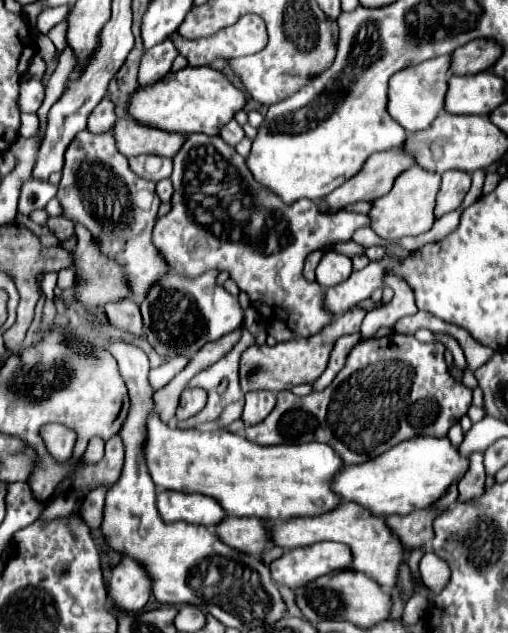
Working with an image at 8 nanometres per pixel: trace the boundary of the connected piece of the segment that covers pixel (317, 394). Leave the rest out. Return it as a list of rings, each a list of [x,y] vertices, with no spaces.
[[[391,333],[381,339],[363,339],[347,355],[345,367],[335,375],[333,383],[323,391],[313,391],[305,397],[297,397],[291,391],[277,393],[277,405],[265,421],[247,427],[245,437],[259,445],[281,445],[281,443],[327,443],[343,461],[343,465],[365,463],[397,443],[417,437],[445,437],[447,431],[459,423],[459,419],[471,407],[473,391],[461,381],[449,375],[445,363],[443,343],[421,343],[413,335]]]

